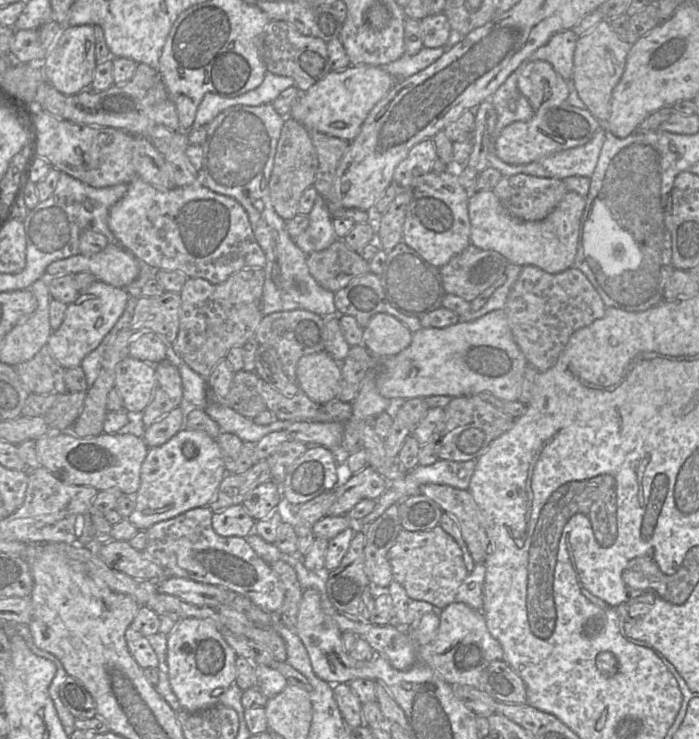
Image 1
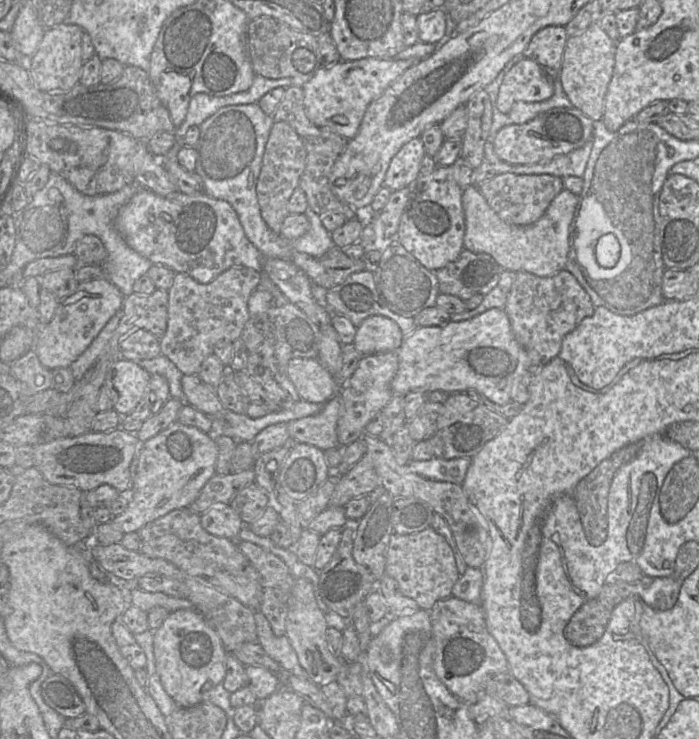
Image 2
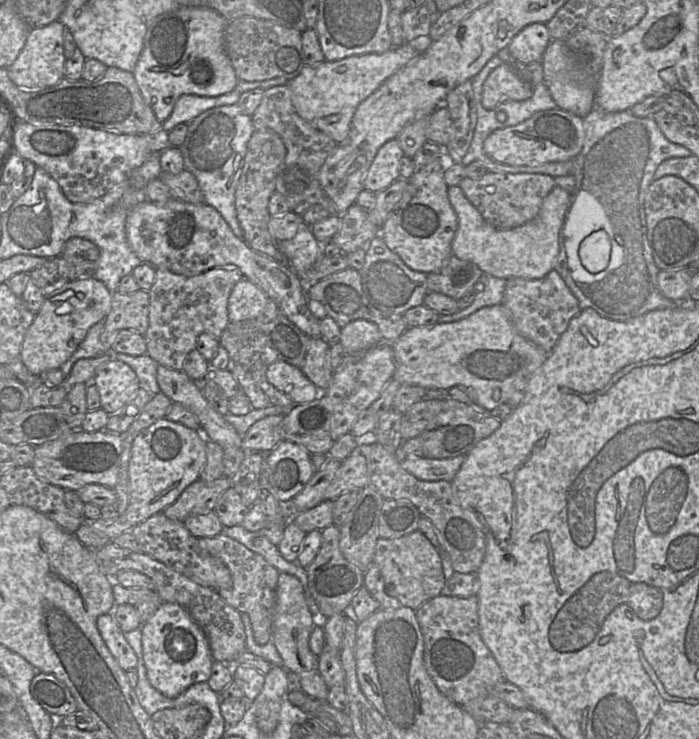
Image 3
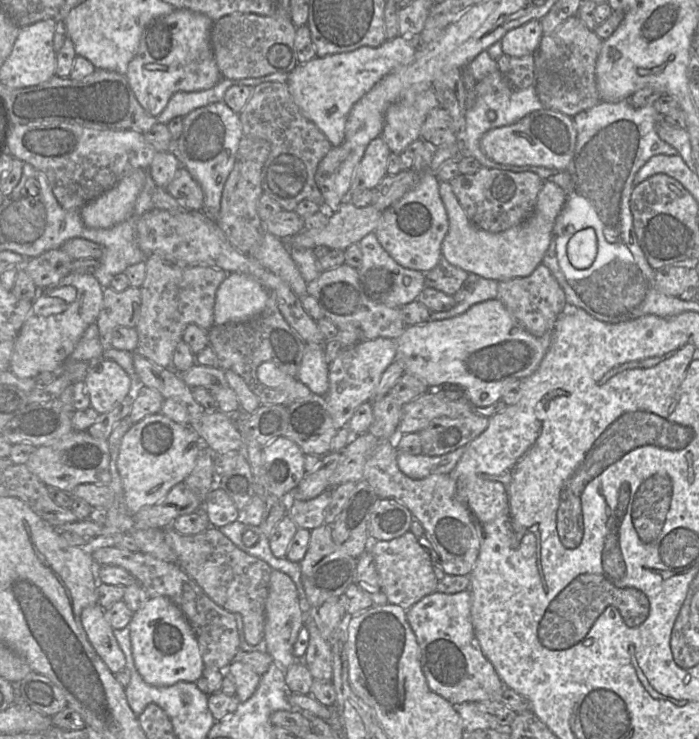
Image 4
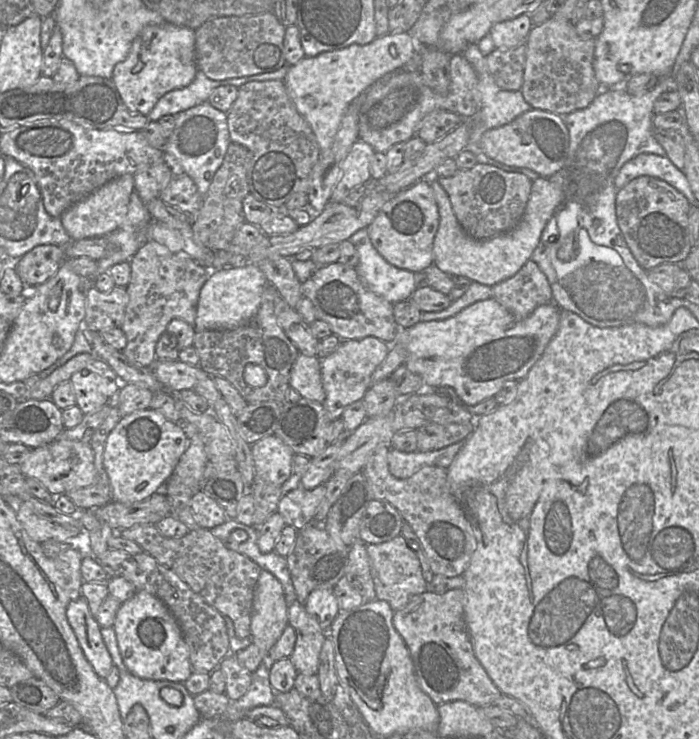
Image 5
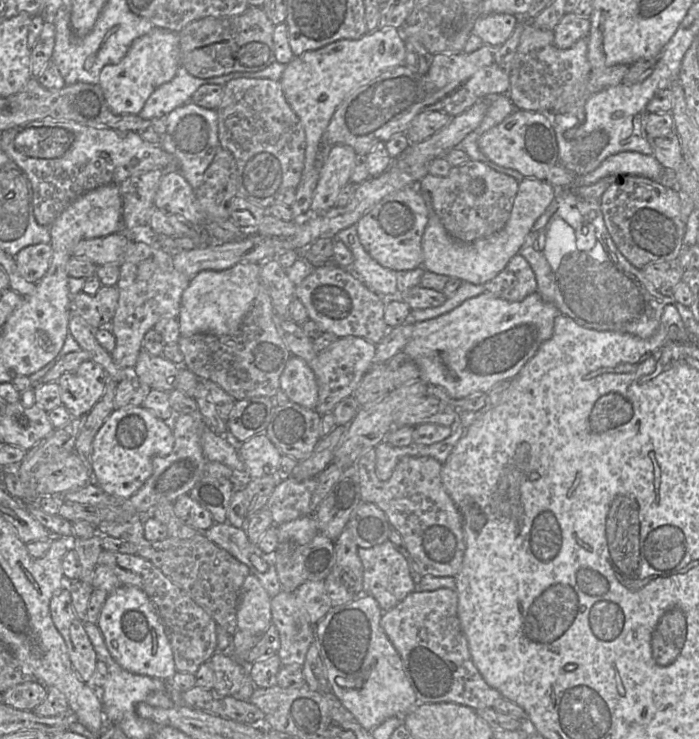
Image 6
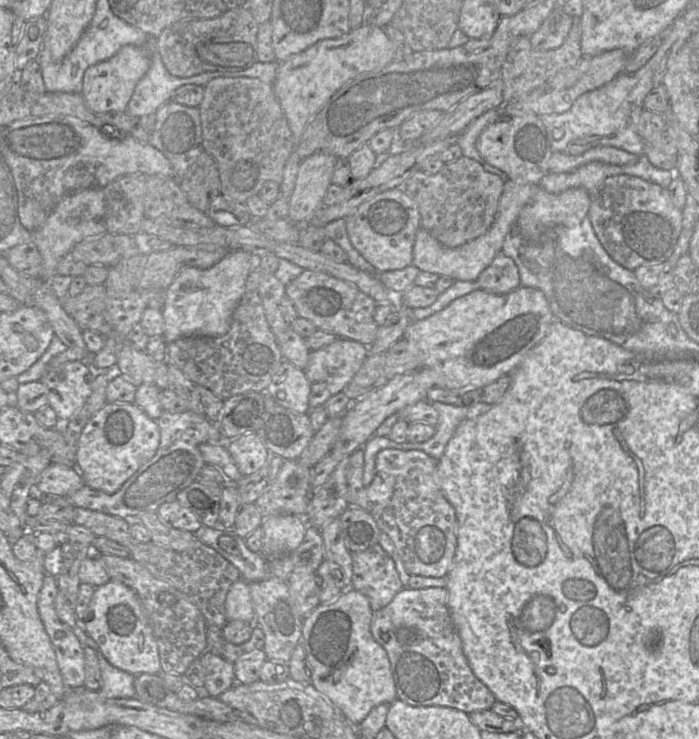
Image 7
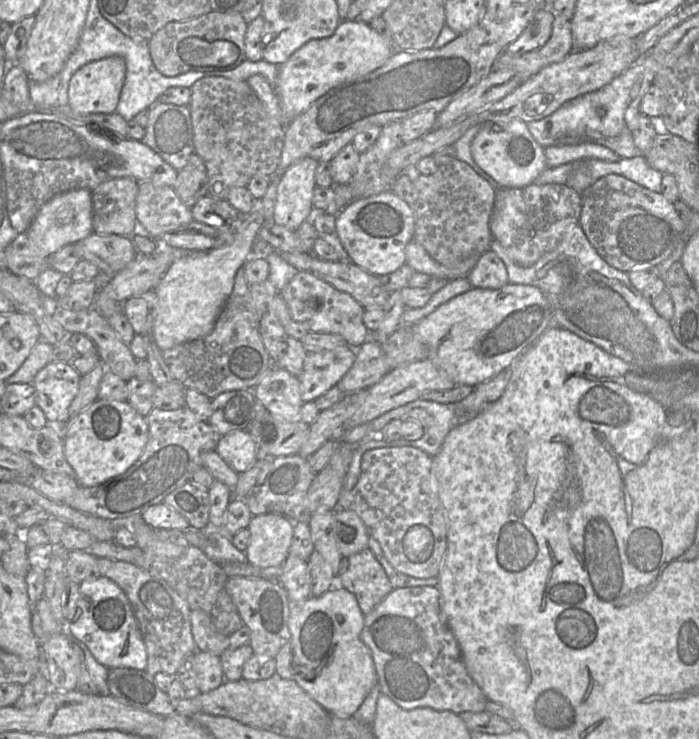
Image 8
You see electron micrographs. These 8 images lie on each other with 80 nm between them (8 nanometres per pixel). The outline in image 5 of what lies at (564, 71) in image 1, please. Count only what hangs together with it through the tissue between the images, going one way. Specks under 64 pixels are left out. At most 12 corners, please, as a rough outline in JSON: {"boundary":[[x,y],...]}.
{"boundary":[[528,15],[494,24],[495,48],[523,45],[533,27]]}

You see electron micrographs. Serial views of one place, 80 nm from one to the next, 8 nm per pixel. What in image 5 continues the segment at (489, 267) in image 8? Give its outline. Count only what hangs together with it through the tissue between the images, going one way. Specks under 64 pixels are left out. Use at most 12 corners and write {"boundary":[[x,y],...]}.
{"boundary":[[532,260],[491,288],[520,320],[553,303],[548,279]]}

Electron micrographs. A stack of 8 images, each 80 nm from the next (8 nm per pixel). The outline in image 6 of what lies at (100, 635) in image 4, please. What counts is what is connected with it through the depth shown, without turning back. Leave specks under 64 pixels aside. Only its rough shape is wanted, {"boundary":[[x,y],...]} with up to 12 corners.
{"boundary":[[67,588],[54,595],[52,619],[73,669],[88,683],[98,658]]}

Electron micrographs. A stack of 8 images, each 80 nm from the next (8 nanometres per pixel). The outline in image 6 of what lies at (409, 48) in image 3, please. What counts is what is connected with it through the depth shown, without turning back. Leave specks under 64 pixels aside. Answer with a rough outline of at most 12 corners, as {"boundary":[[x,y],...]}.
{"boundary":[[379,28],[286,64],[279,82],[313,159],[361,83],[402,65],[400,30]]}

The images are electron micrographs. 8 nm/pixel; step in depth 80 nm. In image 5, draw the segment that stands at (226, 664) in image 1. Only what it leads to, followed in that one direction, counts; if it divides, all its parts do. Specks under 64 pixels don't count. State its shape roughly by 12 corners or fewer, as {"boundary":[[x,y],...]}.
{"boundary":[[137,591],[112,628],[134,676],[184,683],[189,648],[169,609]]}

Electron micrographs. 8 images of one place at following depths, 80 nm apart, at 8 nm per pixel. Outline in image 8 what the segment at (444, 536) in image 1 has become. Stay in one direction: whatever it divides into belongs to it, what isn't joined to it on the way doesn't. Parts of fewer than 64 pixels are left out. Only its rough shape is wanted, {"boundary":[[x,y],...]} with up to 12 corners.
{"boundary":[[368,548],[342,560],[337,584],[364,615],[394,589]]}

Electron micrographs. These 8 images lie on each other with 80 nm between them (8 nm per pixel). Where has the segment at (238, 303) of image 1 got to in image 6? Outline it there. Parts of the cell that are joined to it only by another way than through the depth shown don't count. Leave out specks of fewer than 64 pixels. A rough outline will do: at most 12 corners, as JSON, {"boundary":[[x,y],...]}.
{"boundary":[[131,242],[115,285],[111,355],[133,368],[145,334],[178,317],[191,277],[173,253]]}

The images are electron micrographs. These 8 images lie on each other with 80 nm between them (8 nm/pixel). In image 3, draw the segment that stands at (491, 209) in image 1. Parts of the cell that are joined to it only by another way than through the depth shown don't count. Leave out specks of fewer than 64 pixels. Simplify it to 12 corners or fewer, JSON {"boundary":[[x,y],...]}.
{"boundary":[[459,186],[453,256],[484,275],[540,279],[554,269],[573,203],[555,186],[533,220],[496,229]]}

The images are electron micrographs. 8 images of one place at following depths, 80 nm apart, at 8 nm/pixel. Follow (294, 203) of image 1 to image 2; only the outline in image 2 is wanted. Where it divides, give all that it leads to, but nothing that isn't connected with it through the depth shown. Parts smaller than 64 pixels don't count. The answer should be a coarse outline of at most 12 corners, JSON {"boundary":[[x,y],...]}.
{"boundary":[[275,122],[256,192],[277,234],[299,188],[306,150],[287,123]]}

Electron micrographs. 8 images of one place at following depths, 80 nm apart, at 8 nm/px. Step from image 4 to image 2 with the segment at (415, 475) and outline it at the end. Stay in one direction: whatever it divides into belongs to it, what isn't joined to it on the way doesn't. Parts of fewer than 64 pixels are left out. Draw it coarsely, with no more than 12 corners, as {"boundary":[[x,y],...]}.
{"boundary":[[472,458],[411,460],[414,473],[462,485]]}

